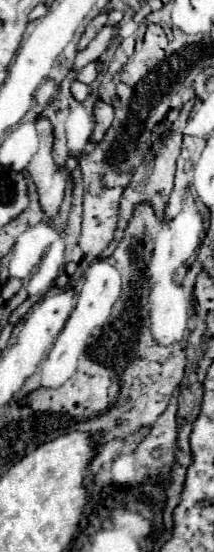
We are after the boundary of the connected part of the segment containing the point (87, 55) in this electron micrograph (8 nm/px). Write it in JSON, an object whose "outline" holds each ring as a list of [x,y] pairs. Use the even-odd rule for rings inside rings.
{"outline":[[[105,25],[97,35],[95,35],[95,39],[85,47],[85,49],[81,49],[79,53],[77,53],[77,59],[75,59],[75,65],[73,65],[73,69],[79,69],[79,67],[85,67],[89,61],[93,61],[93,59],[99,59],[105,51],[107,51],[107,47],[109,47],[109,43],[111,43],[111,39],[113,39],[113,27],[109,27],[109,25]]]}

